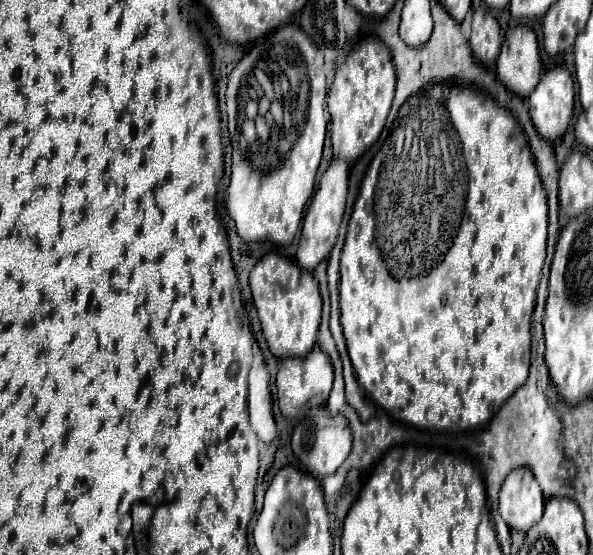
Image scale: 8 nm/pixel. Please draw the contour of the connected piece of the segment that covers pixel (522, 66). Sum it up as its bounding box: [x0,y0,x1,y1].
[497,26,541,98]

